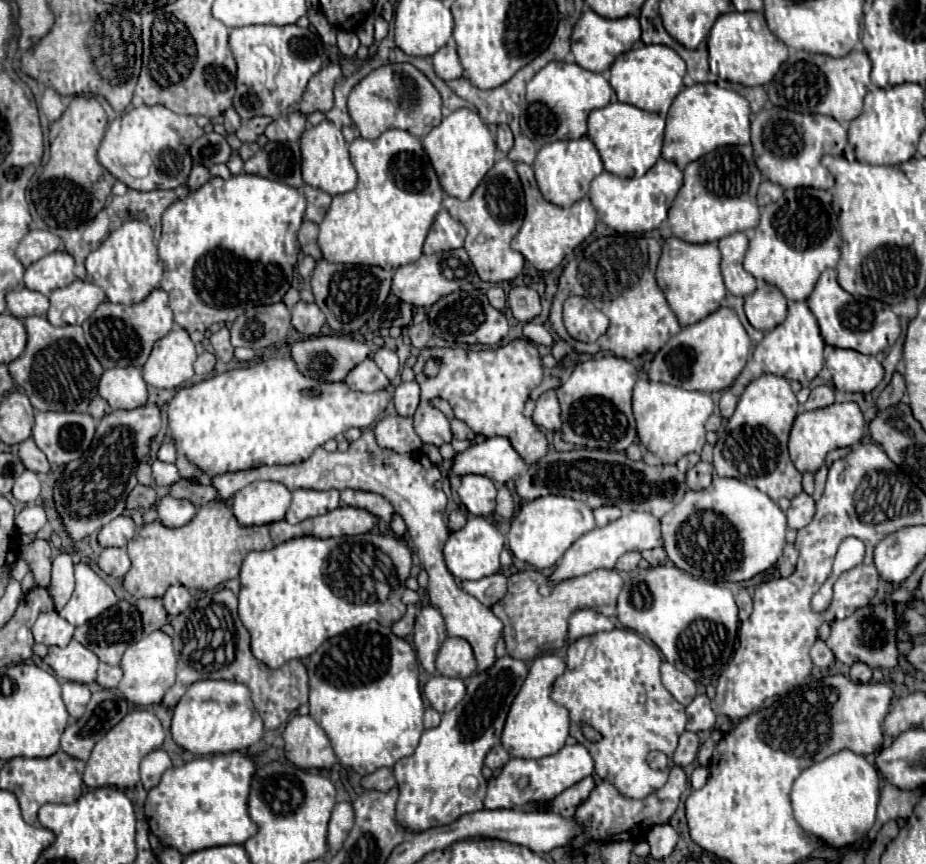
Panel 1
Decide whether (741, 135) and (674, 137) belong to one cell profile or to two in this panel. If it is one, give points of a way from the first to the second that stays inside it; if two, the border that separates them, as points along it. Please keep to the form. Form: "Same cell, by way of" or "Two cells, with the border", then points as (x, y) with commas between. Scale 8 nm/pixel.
Same cell, by way of (725, 119), (696, 137)

